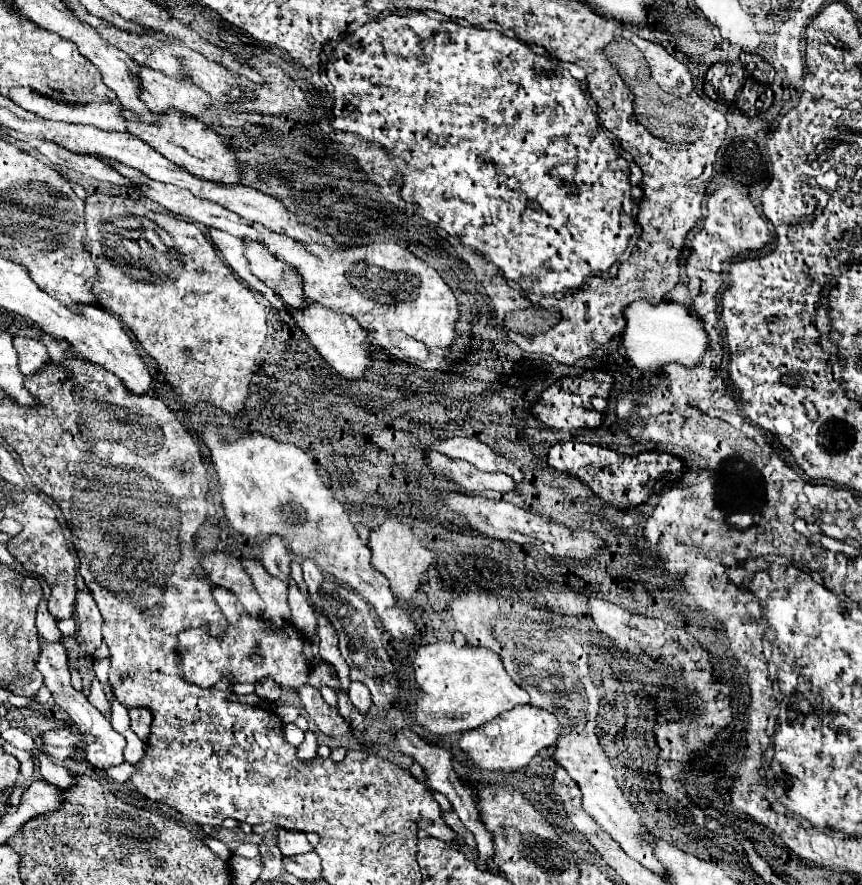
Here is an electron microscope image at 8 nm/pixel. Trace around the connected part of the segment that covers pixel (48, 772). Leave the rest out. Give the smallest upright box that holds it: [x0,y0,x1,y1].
[37,756,73,788]

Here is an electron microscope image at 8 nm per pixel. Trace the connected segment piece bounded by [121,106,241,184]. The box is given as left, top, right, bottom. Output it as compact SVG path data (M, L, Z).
M121 106L121 118L127 122L127 130L131 136L141 138L153 150L157 150L171 162L177 162L191 174L201 176L205 180L223 182L223 184L239 184L241 182L241 174L237 168L237 156L227 148L225 140L217 132L209 130L201 120L181 114L177 110L167 110L163 114L157 114L151 124L145 124L137 118L135 112L131 112L123 106Z

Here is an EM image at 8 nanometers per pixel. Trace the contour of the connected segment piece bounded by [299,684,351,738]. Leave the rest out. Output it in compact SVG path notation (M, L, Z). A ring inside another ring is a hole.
M303 684L299 688L299 698L303 702L303 708L307 712L307 716L311 718L311 722L315 722L315 726L327 734L327 736L343 736L347 732L351 732L351 726L345 718L341 718L339 708L337 706L329 706L321 692L317 688L313 688L311 684Z

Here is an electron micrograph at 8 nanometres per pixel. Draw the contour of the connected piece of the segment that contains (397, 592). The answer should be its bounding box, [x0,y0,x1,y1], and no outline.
[369,522,433,602]

